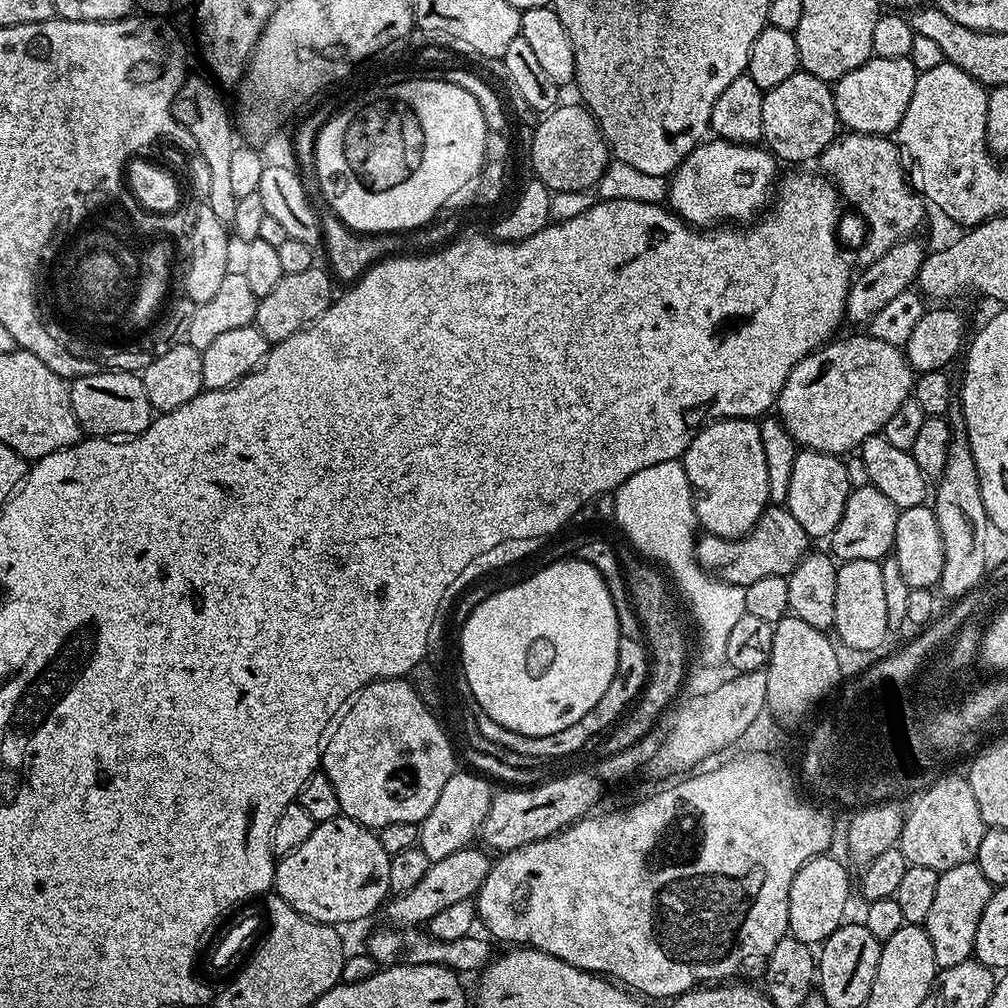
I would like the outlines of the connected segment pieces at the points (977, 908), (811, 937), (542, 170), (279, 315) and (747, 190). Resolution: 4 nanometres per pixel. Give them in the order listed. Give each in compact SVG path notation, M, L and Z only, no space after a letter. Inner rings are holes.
M975 862L950 866L950 870L940 873L934 903L923 922L926 934L930 934L930 943L934 946L937 969L958 966L958 962L973 959L978 922L982 922L986 902L990 902L993 891L994 885L988 881L986 874L982 874Z
M832 854L815 856L813 860L806 863L794 874L794 882L790 882L790 902L788 903L788 930L791 936L798 942L809 946L819 946L823 944L834 930L838 930L840 925L845 923L848 912L848 895L854 892L854 880L848 877L848 872L832 857Z
M561 103L553 108L541 119L544 121L532 136L535 179L541 180L553 193L583 192L591 189L591 184L599 185L610 163L610 149L600 124L583 103L575 103Z
M313 266L310 270L304 270L299 274L284 274L282 282L278 282L278 286L270 290L270 294L257 299L254 326L268 339L269 345L298 334L309 324L318 322L318 318L322 318L322 314L328 312L334 299L332 293L334 280L323 267L321 268Z
M719 138L709 139L699 144L672 173L668 185L667 207L685 224L701 230L711 230L725 222L755 221L773 203L774 189L778 184L776 167L778 167L778 161L767 147L735 144Z

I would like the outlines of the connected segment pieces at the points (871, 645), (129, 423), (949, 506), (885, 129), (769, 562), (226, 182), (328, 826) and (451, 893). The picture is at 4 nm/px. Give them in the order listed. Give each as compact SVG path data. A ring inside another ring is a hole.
M845 560L836 570L832 628L835 639L852 652L872 652L882 647L884 639L890 635L880 566L878 560Z
M101 371L79 376L68 389L70 406L74 406L81 429L92 438L131 438L145 432L154 419L154 400L143 379L134 372Z
M951 413L950 427L953 431L944 473L934 484L934 507L938 518L938 530L944 547L944 569L938 585L951 598L961 598L976 588L986 576L986 554L990 543L990 525L986 506L982 502L982 490L974 454L970 450L968 434L964 427L964 413Z
M873 58L867 60L858 70L846 74L835 81L836 119L849 132L865 132L875 136L888 136L895 133L902 122L902 114L906 114L906 106L910 106L910 94L914 94L914 82L917 78L916 67L908 58Z
M769 506L753 528L739 539L701 535L696 541L696 560L715 579L745 589L750 586L750 582L758 582L758 578L767 578L773 574L791 576L809 551L808 544L810 537L802 530L794 514L788 512L787 507Z
M189 75L185 79L172 104L172 113L176 116L176 121L190 134L190 138L194 138L195 151L204 160L206 193L208 192L206 203L210 210L214 210L214 218L218 218L218 222L230 226L234 222L237 201L234 181L230 178L230 165L234 162L238 147L238 132L234 127L233 117L232 120L228 117L228 108L220 97L221 89L207 75L204 76Z
M337 814L315 825L310 838L288 855L276 860L275 895L280 896L295 912L319 924L352 924L355 920L364 920L376 907L389 899L390 862L392 857L382 850L379 835L373 829L364 828L349 816Z
M469 846L449 854L447 858L433 860L430 870L426 870L426 875L422 882L418 882L418 886L393 895L387 901L387 923L401 930L424 926L430 918L434 918L434 914L440 913L446 906L451 906L454 902L472 900L479 892L482 882L486 882L486 874L490 867L489 853L477 848Z

